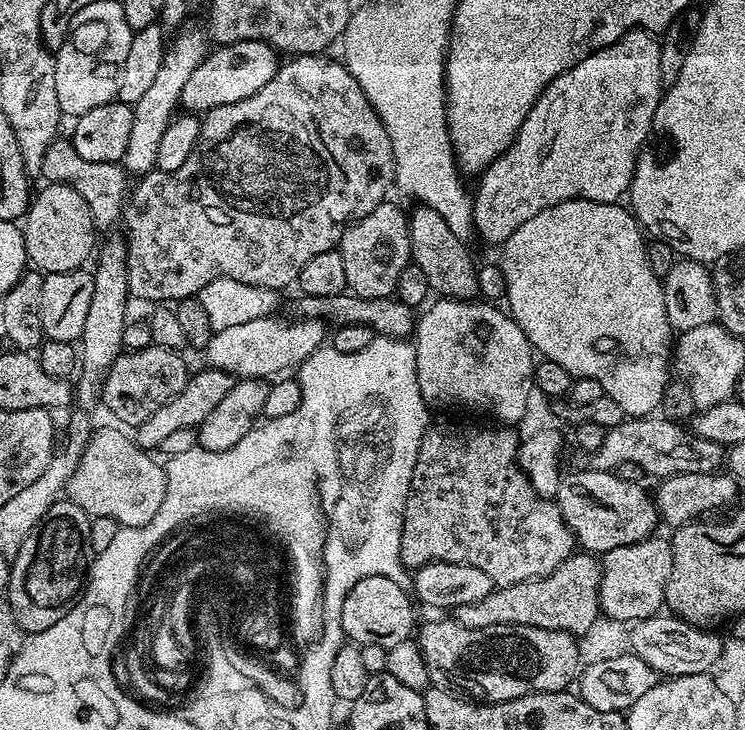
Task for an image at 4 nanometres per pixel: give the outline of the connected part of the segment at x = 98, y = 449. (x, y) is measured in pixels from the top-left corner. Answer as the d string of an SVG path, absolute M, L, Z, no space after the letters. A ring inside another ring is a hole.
M119 427L104 428L93 431L88 437L88 444L84 453L80 455L80 465L74 470L74 474L66 485L66 496L74 502L74 506L82 506L87 516L104 520L113 520L113 525L122 528L137 528L154 514L158 514L158 506L162 506L162 498L166 498L166 468L155 455L149 454L145 449L136 443L131 435L128 436Z

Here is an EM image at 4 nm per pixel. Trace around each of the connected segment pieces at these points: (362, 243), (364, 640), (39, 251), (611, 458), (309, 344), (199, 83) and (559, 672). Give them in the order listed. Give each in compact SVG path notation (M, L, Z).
M379 204L361 220L353 220L345 228L338 250L346 269L347 291L363 300L386 300L400 284L404 267L412 259L412 243L408 229L408 216L396 204Z
M371 576L362 578L362 582L346 594L346 602L342 602L342 630L353 645L373 644L390 649L410 639L417 627L416 612L412 609L414 600L409 589L407 592L400 583L399 579L390 576Z
M48 182L43 186L45 188L37 196L35 193L31 197L28 210L22 217L29 265L45 274L84 268L98 244L98 220L94 215L93 205L88 204L86 198L82 198L82 194L78 194L78 190L74 190L69 184Z
M663 416L626 418L614 428L607 429L606 438L591 455L595 471L615 471L625 462L637 463L649 477L656 480L676 477L678 474L710 473L719 471L726 460L726 450L721 444L693 436L679 423Z
M273 314L254 318L254 322L242 322L242 326L226 326L226 330L215 330L210 342L202 350L207 367L229 372L234 378L241 380L263 380L280 378L291 370L299 369L306 358L310 358L317 350L325 347L325 321L315 318L299 318L300 320L279 320Z
M239 40L233 44L213 47L198 66L198 70L190 74L186 86L182 86L180 108L188 114L203 114L218 106L242 102L242 98L258 94L258 90L262 90L262 86L266 86L266 82L274 78L281 63L277 49L261 40Z
M454 618L432 620L418 632L418 643L426 658L428 679L433 685L447 686L477 702L501 704L514 698L522 698L531 692L563 692L577 679L581 667L577 637L569 632L542 630L538 626L486 626L482 630L470 630Z

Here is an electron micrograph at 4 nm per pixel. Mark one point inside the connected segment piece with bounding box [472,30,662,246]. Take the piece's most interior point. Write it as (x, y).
(581, 140)

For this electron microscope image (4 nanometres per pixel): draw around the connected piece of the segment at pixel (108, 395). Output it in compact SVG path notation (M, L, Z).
M154 343L137 352L121 352L104 376L102 404L121 420L121 425L139 426L146 422L146 418L166 406L166 402L174 398L174 394L182 394L182 390L188 385L190 369L182 357L180 352L166 350Z

